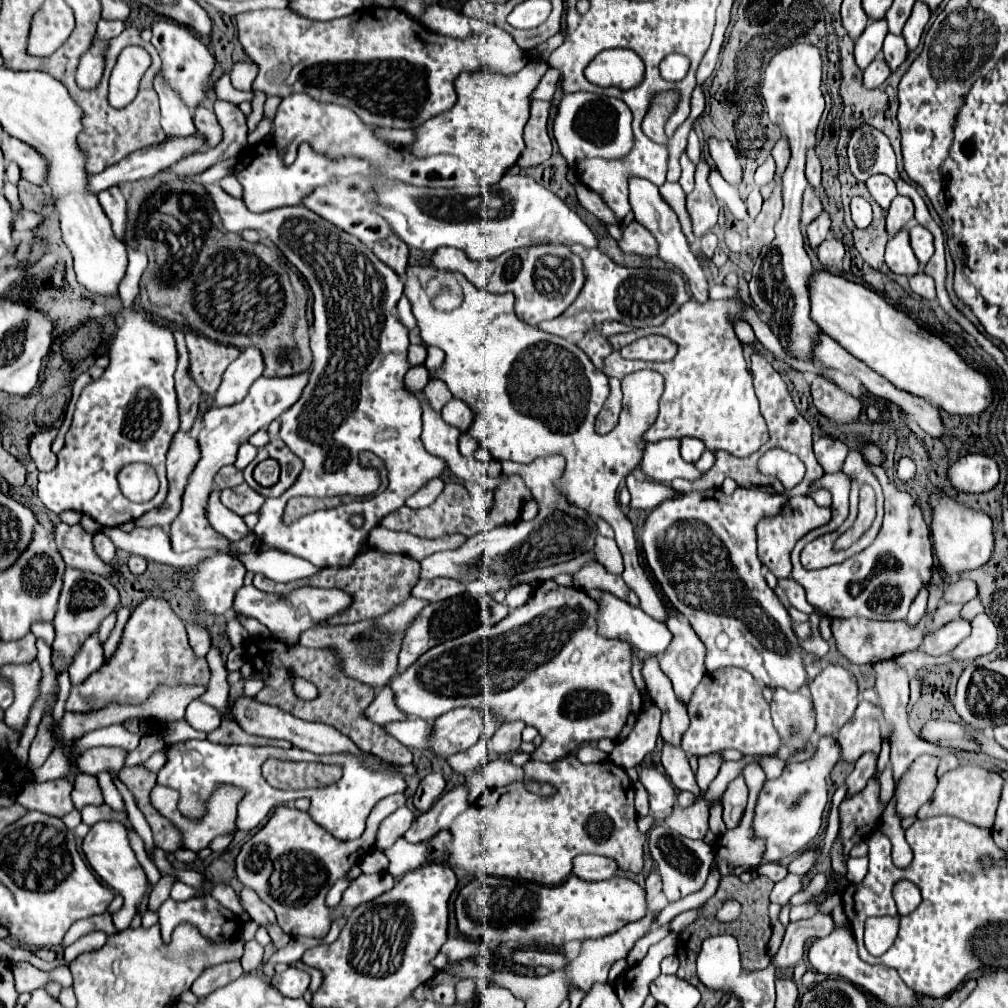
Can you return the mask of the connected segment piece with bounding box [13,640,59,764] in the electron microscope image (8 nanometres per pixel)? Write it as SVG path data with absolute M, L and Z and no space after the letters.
M37 640L37 662L41 664L41 672L43 672L43 680L39 682L39 698L37 702L31 706L31 712L29 712L29 720L27 720L27 728L23 732L23 738L21 738L21 744L17 746L17 750L13 752L13 756L17 758L19 764L25 764L27 762L27 752L29 752L29 744L31 740L35 738L37 734L37 726L43 718L45 712L51 712L55 702L57 702L57 692L59 692L59 684L57 684L57 678L55 678L55 668L53 668L53 660L51 660L51 648L43 642L43 640Z

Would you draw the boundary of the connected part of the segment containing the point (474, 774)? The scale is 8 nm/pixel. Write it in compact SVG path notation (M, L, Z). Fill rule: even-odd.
M484 738L479 739L473 748L449 758L451 768L463 774L469 782L469 802L477 802L484 793L490 790L484 781L482 772L487 762L489 762L488 750Z

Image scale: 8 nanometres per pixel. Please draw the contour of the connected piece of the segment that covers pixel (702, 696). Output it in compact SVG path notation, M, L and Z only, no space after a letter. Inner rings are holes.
M723 668L707 672L693 690L689 700L691 724L683 734L681 748L693 756L707 756L725 748L735 748L741 754L775 754L779 748L779 734L773 728L769 704L761 694L761 686L749 672L739 668Z

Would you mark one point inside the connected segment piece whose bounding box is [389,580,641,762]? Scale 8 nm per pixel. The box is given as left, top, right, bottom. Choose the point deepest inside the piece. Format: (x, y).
(574, 686)

